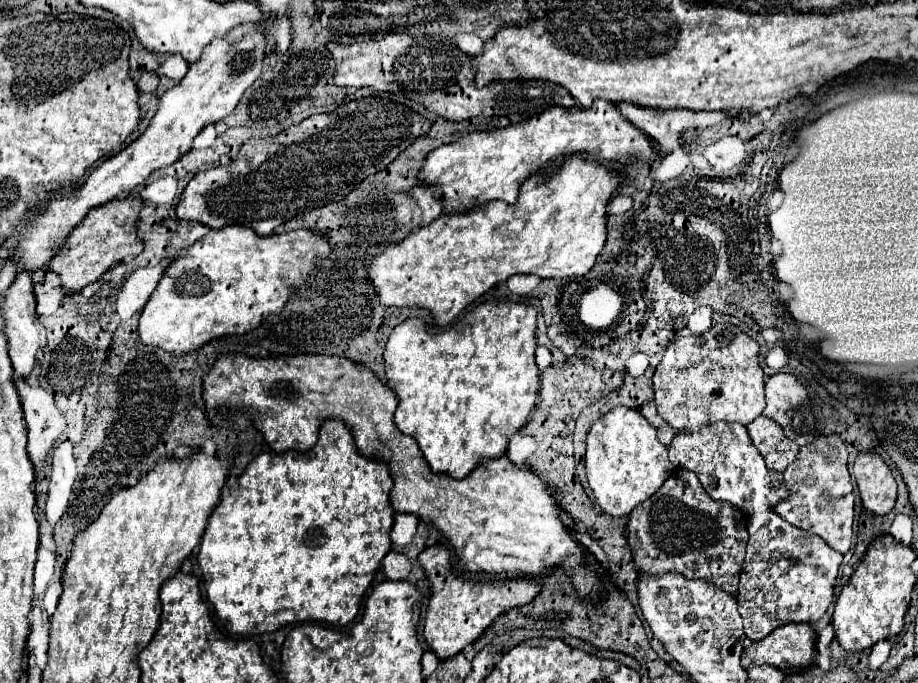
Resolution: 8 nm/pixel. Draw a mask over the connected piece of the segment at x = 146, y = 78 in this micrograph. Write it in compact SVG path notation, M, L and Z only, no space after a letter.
M143 72L141 78L139 78L139 82L137 82L137 88L139 88L141 94L145 94L145 92L153 92L157 86L159 86L159 76L157 76L157 72L155 72L155 74L151 74L151 72Z

